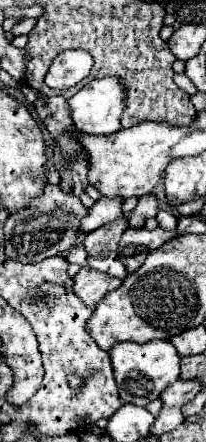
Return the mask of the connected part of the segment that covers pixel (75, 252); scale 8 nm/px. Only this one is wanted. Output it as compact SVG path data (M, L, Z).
M73 247L65 255L65 259L70 264L78 264L81 267L87 265L87 253L83 247Z

